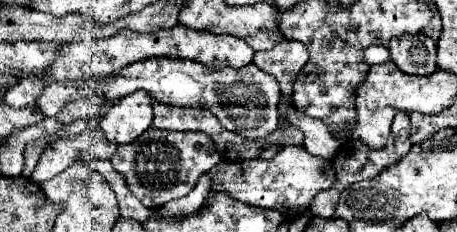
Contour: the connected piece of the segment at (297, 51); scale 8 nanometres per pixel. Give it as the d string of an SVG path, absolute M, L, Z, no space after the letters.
M288 40L288 50L284 44L274 46L268 52L258 52L254 56L254 64L262 70L274 76L280 84L280 102L290 104L292 96L292 84L298 76L298 72L304 68L308 60L308 50L304 44L296 40Z

